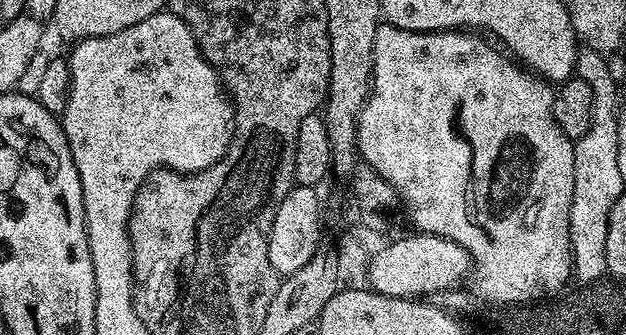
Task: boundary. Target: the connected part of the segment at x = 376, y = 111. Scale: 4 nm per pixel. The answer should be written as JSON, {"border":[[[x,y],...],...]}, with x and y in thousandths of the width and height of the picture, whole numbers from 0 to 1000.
{"border":[[[607,72],[599,96],[596,140],[596,227],[593,227],[593,278],[573,346],[573,463],[585,490],[612,516],[759,516],[762,528],[762,588],[765,612],[775,624],[775,654],[784,654],[784,719],[788,761],[768,767],[768,815],[772,875],[778,887],[802,899],[829,896],[851,887],[855,878],[887,863],[906,821],[907,764],[912,758],[911,725],[911,621],[915,603],[917,558],[917,439],[890,379],[890,355],[883,355],[883,296],[887,266],[866,230],[840,209],[824,188],[808,155],[799,152],[789,131],[776,134],[770,107],[752,93],[703,93],[700,99],[668,99],[647,93],[631,75]]]}

